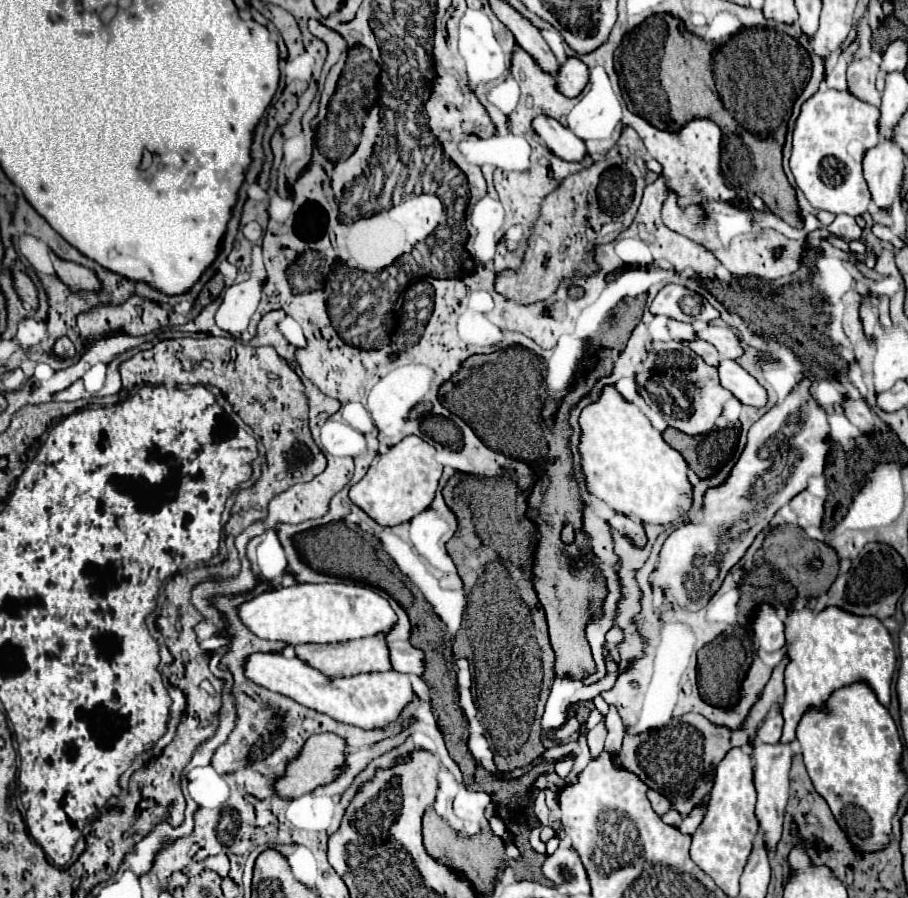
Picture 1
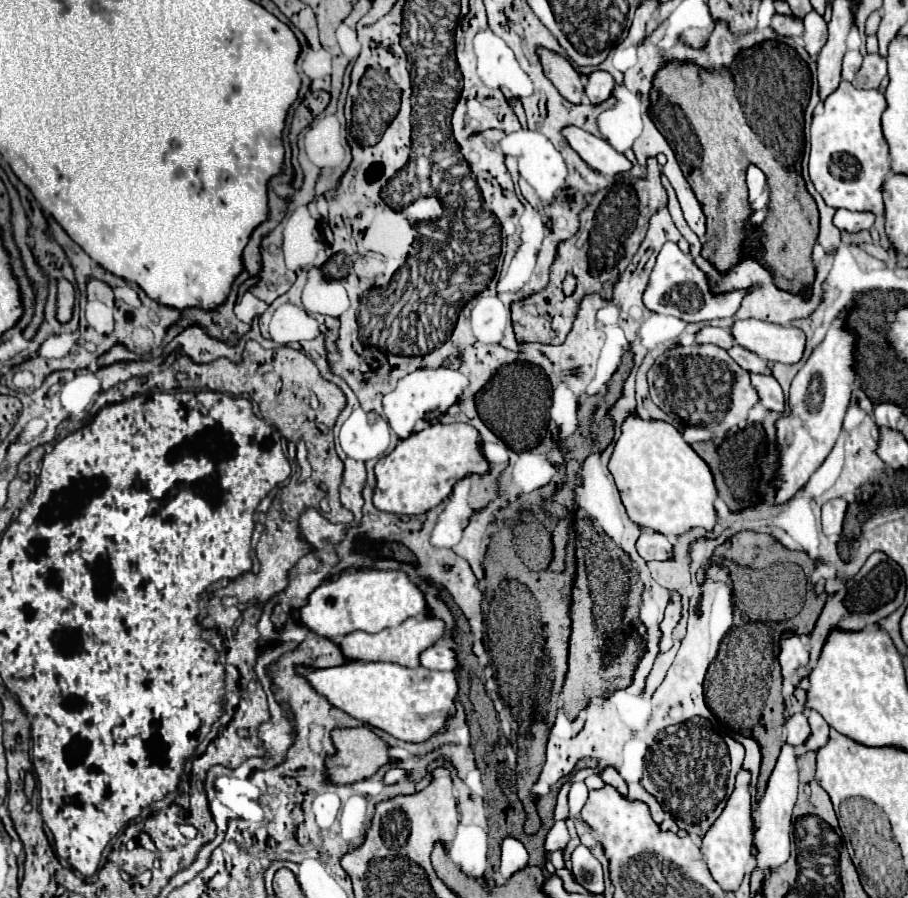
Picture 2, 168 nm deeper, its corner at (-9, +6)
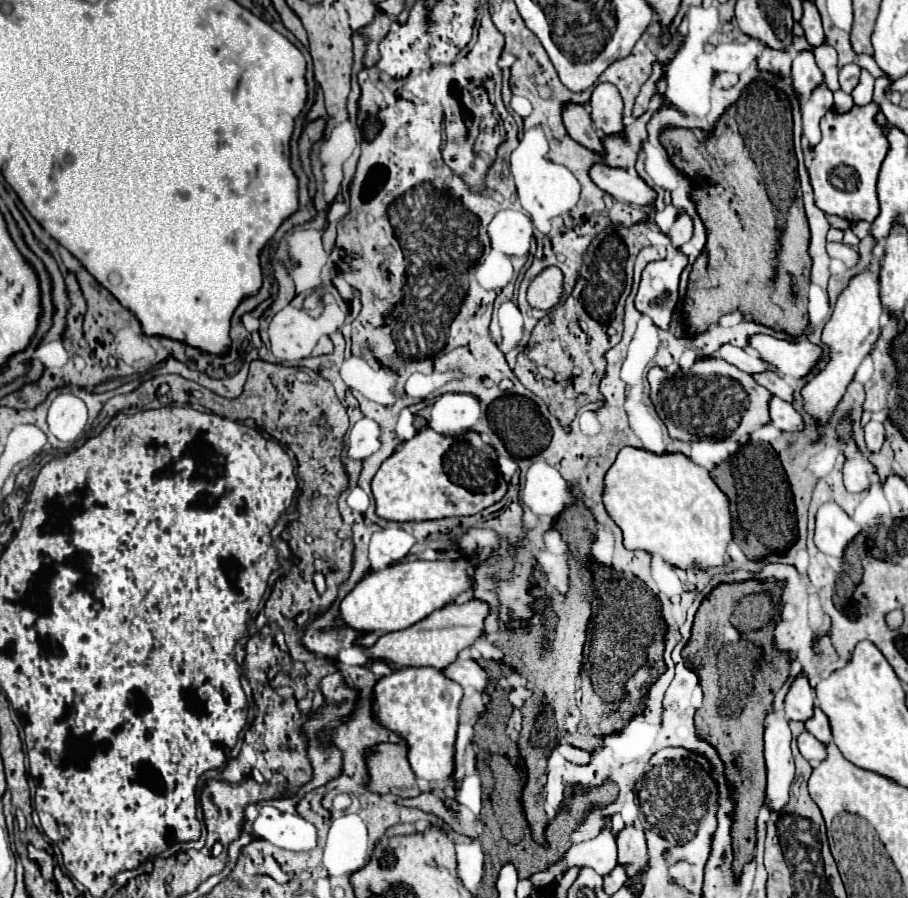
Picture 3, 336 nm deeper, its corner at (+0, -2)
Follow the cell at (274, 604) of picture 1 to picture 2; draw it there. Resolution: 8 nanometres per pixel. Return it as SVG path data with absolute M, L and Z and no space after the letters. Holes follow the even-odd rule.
M358 571L354 575L338 575L330 583L320 585L312 595L306 607L300 609L300 623L314 631L316 635L338 639L352 631L378 633L386 627L396 627L408 617L420 615L428 609L426 593L412 581L404 571Z

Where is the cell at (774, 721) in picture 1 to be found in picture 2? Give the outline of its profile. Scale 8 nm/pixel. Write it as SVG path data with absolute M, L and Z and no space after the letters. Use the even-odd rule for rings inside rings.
M798 713L798 715L790 717L786 723L786 731L784 731L786 743L790 743L794 747L802 747L808 737L810 737L810 725L808 725L806 715Z

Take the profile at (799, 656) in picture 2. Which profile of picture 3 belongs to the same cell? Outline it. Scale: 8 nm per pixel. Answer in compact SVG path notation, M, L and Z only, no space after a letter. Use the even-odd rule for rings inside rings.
M799 673L791 679L787 695L785 695L785 713L789 719L805 721L809 715L813 715L813 687L809 685L807 677Z

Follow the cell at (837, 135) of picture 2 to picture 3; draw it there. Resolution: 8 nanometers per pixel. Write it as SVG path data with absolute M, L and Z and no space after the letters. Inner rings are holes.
M877 103L855 105L847 113L827 111L821 119L821 141L809 149L811 163L807 167L809 181L815 193L815 205L829 215L843 217L847 221L869 221L873 223L879 215L877 201L877 175L881 159L885 159L885 127L877 123Z

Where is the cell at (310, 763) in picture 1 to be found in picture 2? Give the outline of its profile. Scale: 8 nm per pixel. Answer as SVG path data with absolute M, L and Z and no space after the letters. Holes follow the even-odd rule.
M356 727L356 729L334 729L332 731L332 741L338 749L336 755L326 759L330 781L346 785L346 783L356 783L372 777L382 765L394 763L394 759L388 755L388 745L382 741L372 729L368 727Z

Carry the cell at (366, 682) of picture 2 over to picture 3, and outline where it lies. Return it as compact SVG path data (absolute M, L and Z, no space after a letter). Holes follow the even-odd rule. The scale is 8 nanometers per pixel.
M433 667L399 669L387 677L381 677L373 687L373 719L407 743L407 759L411 769L419 777L427 779L433 791L445 797L451 797L449 789L455 787L451 773L461 697L461 685L445 679L441 671Z

